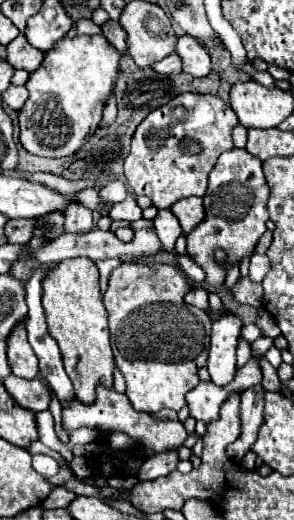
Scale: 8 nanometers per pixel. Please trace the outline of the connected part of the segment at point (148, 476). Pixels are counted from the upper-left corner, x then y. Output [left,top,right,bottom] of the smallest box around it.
[137,451,179,481]

